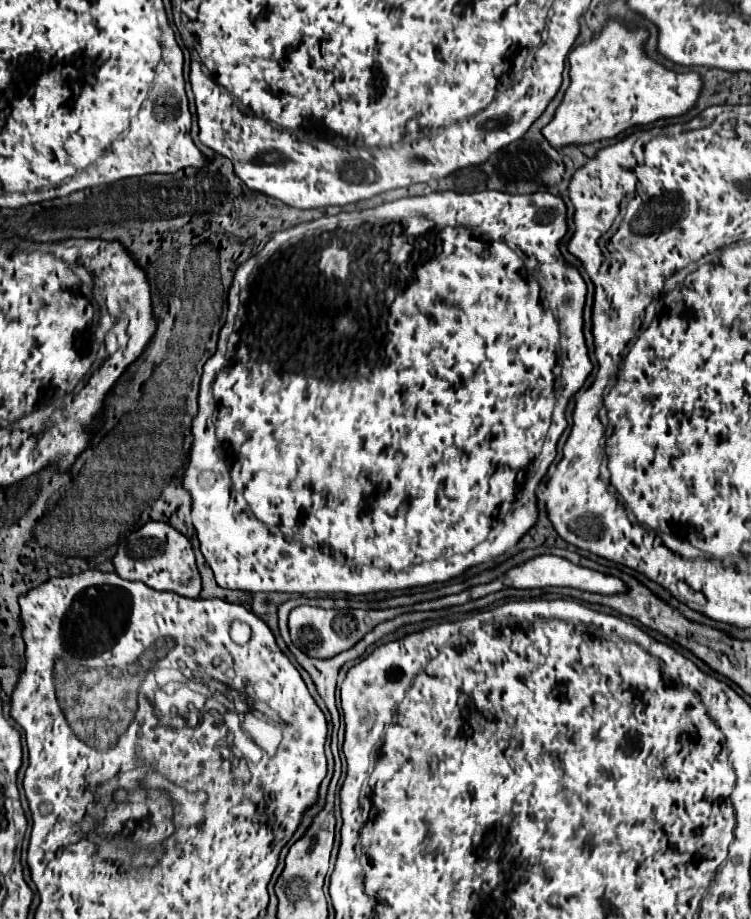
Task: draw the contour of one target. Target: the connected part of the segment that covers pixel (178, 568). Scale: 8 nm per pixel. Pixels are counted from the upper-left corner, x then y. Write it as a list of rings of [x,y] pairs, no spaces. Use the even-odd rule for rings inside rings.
[[[151,522],[129,534],[113,558],[115,572],[127,580],[139,580],[155,590],[171,590],[185,598],[199,598],[201,576],[195,564],[195,554],[187,536],[177,532],[169,522]]]

